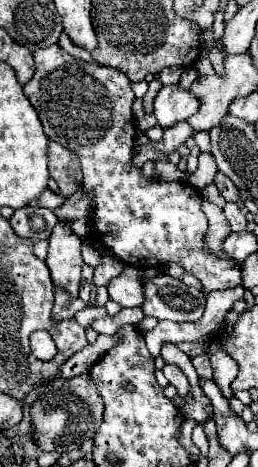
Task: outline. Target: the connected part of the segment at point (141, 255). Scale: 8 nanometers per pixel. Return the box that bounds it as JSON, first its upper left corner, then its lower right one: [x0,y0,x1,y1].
[24,45,242,293]

